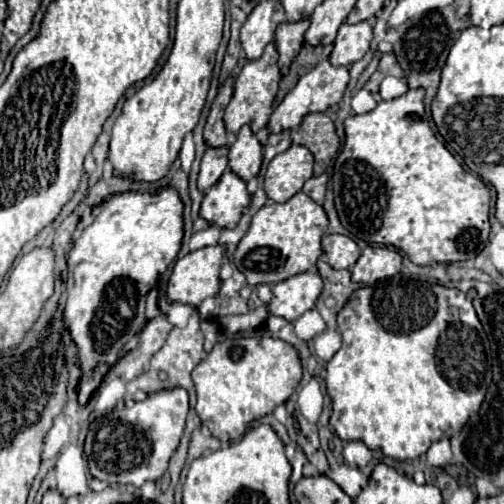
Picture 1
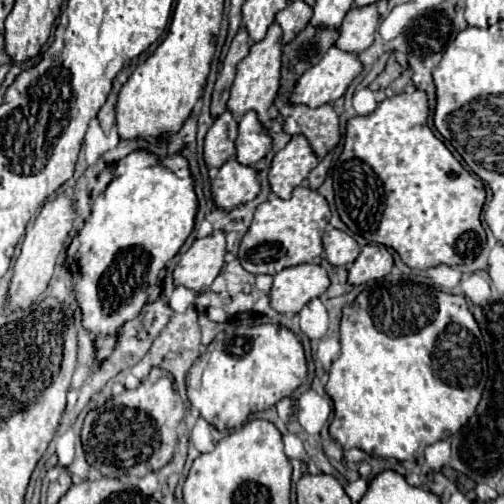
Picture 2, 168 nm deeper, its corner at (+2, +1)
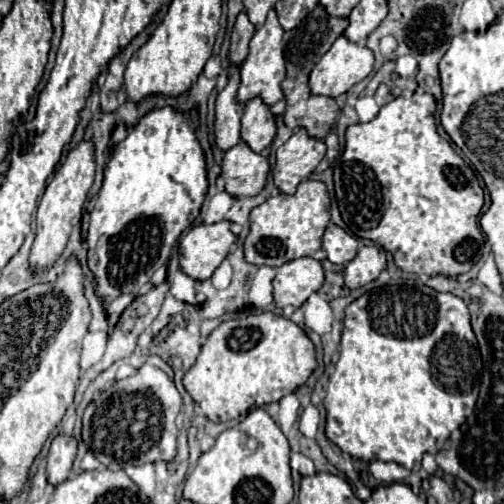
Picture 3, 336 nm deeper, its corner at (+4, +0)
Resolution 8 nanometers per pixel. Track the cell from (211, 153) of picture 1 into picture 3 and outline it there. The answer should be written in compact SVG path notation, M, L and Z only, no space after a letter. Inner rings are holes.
M240 65L228 67L228 79L224 89L216 97L216 123L214 123L214 135L216 145L222 151L228 151L240 141L240 103L236 101L236 91L240 85Z

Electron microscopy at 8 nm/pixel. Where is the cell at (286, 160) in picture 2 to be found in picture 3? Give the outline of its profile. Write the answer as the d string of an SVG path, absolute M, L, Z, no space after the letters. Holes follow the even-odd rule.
M298 129L278 151L276 167L272 169L274 183L284 193L294 193L298 183L306 179L326 155L326 143L314 139L306 129Z

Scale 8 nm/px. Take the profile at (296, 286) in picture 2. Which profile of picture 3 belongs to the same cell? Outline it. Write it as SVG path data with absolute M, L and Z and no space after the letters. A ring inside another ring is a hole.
M300 257L300 259L292 259L288 263L284 263L282 267L276 269L276 277L274 277L274 301L280 309L292 305L292 307L300 307L314 291L318 291L324 283L324 269L322 263L312 259L312 257Z

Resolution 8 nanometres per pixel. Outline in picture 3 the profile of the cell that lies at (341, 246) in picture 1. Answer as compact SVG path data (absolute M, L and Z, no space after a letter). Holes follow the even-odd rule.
M330 223L326 227L326 233L324 233L322 249L328 253L328 259L332 263L344 265L344 263L348 263L348 261L352 261L356 257L358 241L354 237L350 237L342 227Z

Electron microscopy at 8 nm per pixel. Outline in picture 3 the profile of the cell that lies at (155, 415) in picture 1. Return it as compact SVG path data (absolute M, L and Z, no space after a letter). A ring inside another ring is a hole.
M150 355L146 359L146 363L130 377L114 381L114 385L96 395L96 399L86 407L82 423L82 439L86 443L86 447L94 453L94 457L110 467L110 469L122 469L128 463L130 465L142 465L142 463L152 463L152 461L170 461L176 455L176 435L178 435L178 427L176 427L176 415L180 413L182 407L182 397L172 381L174 371L172 367L160 359L158 355Z

